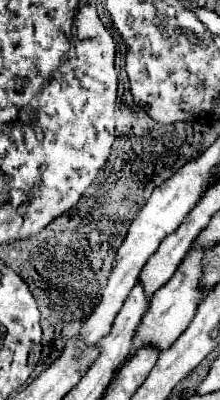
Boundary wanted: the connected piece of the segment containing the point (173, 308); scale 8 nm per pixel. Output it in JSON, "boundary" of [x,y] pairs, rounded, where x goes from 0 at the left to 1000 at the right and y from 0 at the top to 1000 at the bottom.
{"boundary":[[[873,623],[845,648],[818,658],[809,678],[791,683],[791,693],[773,698],[773,708],[755,708],[755,718],[727,718],[691,753],[682,753],[682,778],[664,783],[664,798],[645,798],[645,818],[627,818],[627,838],[609,838],[609,878],[627,878],[627,868],[645,868],[645,858],[700,858],[709,868],[727,868],[727,878],[773,873],[791,863],[791,853],[845,828],[845,818],[864,813],[891,768],[918,748],[918,728],[909,728],[909,693],[918,693],[918,643],[927,643],[927,623]]]}

